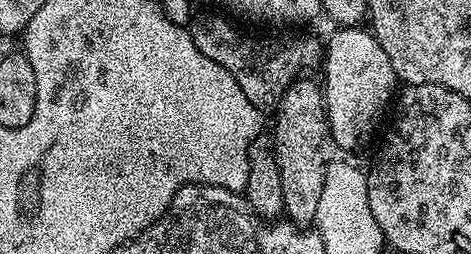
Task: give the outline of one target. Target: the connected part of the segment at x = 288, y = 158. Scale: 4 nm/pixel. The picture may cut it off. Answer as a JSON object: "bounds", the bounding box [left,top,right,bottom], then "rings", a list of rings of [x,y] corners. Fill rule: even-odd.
{"bounds":[270,77,330,228],"rings":[[[301,77],[292,83],[280,96],[275,107],[276,127],[270,130],[272,150],[278,160],[278,172],[282,175],[282,192],[284,193],[284,214],[287,221],[294,226],[308,228],[313,225],[318,216],[318,200],[320,200],[323,184],[326,179],[326,170],[330,161],[328,146],[330,135],[328,133],[328,108],[324,104],[324,92],[319,81]]]}

